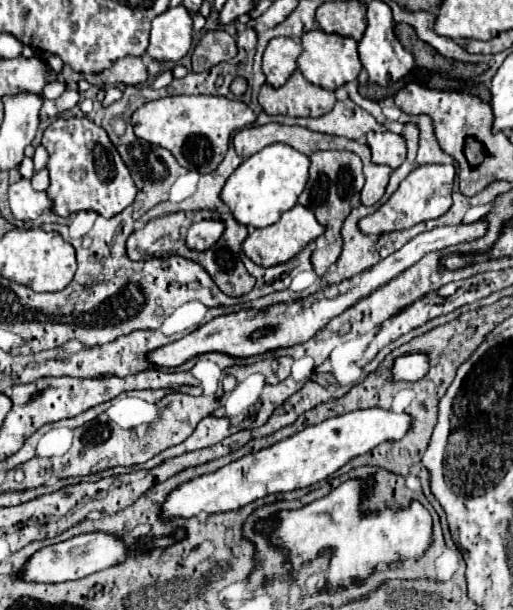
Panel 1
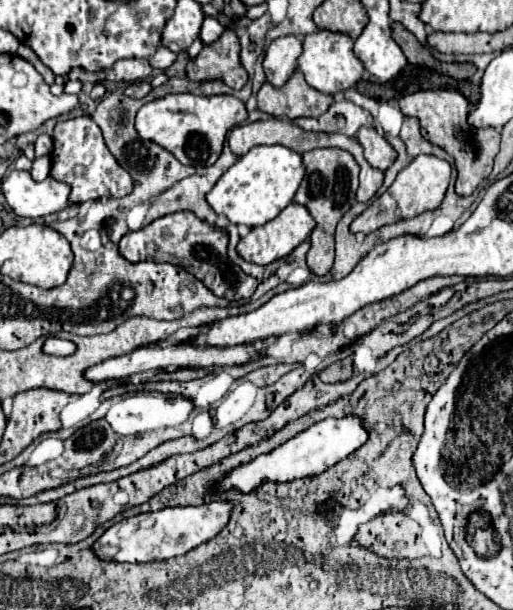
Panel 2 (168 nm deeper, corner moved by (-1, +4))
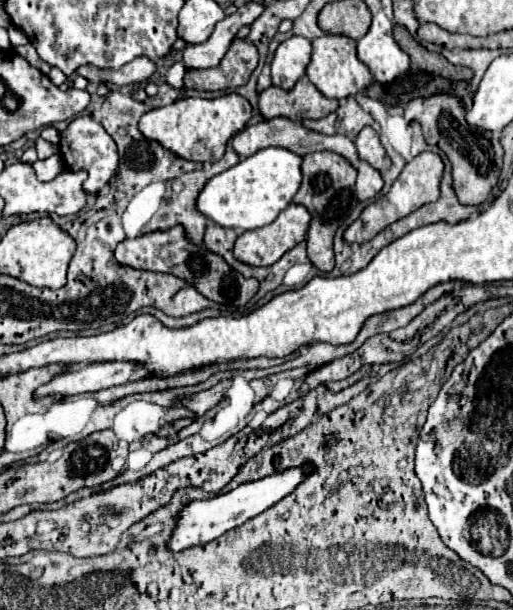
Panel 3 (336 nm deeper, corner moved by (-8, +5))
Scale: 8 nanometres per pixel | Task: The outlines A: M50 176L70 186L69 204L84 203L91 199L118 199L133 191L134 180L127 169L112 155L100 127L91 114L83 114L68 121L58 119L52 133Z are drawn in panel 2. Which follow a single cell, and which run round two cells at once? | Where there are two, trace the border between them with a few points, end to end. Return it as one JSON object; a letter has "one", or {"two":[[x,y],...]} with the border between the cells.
{"A":"one"}

